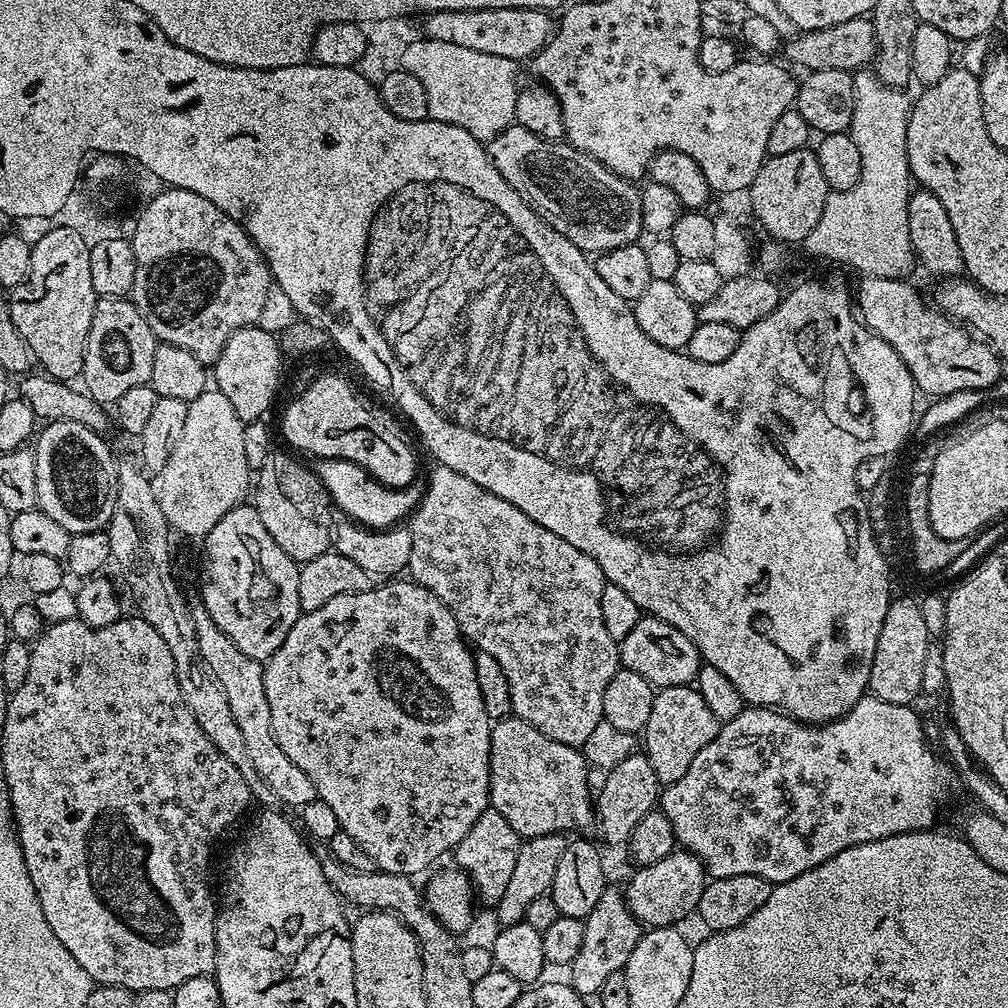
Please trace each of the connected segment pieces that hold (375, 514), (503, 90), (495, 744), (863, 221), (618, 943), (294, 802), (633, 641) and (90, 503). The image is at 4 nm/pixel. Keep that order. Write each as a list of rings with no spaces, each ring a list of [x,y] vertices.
[[[323,459],[316,468],[316,473],[324,488],[333,500],[333,505],[344,511],[347,517],[368,527],[391,527],[404,517],[409,517],[420,504],[424,496],[425,483],[420,480],[412,481],[406,488],[388,488],[380,484],[368,472],[362,470],[356,463],[342,459]]]
[[[421,38],[411,43],[402,53],[401,68],[405,68],[426,90],[428,119],[450,122],[450,126],[462,126],[474,138],[487,142],[516,119],[517,61],[497,58],[494,54],[481,54],[466,46],[454,46],[454,42],[438,42]]]
[[[515,714],[495,721],[490,734],[491,811],[502,814],[522,838],[546,834],[584,834],[594,824],[594,792],[588,789],[590,765],[580,748],[554,742]]]
[[[860,70],[854,75],[854,118],[848,127],[848,135],[854,138],[862,154],[862,178],[850,190],[829,191],[826,206],[822,206],[822,218],[818,226],[806,234],[802,241],[812,256],[825,256],[840,264],[853,264],[860,276],[877,276],[898,280],[911,277],[912,267],[917,267],[916,255],[910,242],[910,218],[908,217],[908,197],[913,187],[912,171],[906,154],[906,126],[908,114],[912,111],[913,101],[908,100],[907,91],[883,84],[875,71]]]
[[[612,886],[605,887],[602,898],[598,898],[594,910],[590,910],[590,914],[584,917],[583,922],[582,950],[570,965],[572,972],[570,983],[578,995],[591,998],[600,993],[610,974],[624,971],[634,946],[638,946],[640,941],[642,925],[629,912],[625,893]]]
[[[199,602],[191,605],[194,634],[198,634],[198,650],[200,657],[206,662],[208,671],[218,678],[222,690],[226,690],[226,702],[230,702],[230,711],[234,714],[234,722],[238,722],[238,730],[242,730],[242,738],[246,742],[246,750],[250,750],[250,762],[254,762],[254,770],[262,774],[262,778],[272,788],[272,793],[282,805],[289,804],[293,810],[305,808],[312,800],[317,799],[314,782],[286,758],[282,746],[272,733],[270,722],[270,702],[266,702],[266,686],[264,685],[264,664],[250,658],[218,630],[214,618],[206,610],[206,606]]]
[[[641,615],[634,630],[630,630],[630,634],[619,641],[618,647],[621,665],[634,670],[634,674],[642,674],[642,678],[646,678],[646,682],[650,682],[656,690],[691,685],[702,667],[700,652],[694,642],[690,642],[690,638],[682,634],[682,630],[662,622],[657,616]]]
[[[78,422],[45,423],[35,437],[36,503],[41,512],[50,514],[67,532],[107,529],[114,514],[118,460],[112,457],[104,439],[101,433]]]

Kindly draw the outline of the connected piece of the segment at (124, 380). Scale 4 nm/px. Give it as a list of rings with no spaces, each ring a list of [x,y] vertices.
[[[99,297],[94,310],[94,322],[90,322],[90,334],[86,342],[83,387],[89,396],[105,406],[115,405],[126,390],[148,383],[150,370],[154,367],[156,335],[150,330],[146,318],[132,303],[131,299]]]

